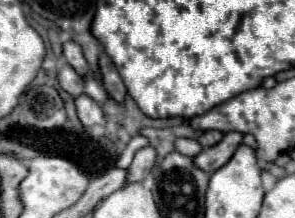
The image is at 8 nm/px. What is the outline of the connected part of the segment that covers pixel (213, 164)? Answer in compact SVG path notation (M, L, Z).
M235 131L227 133L217 145L207 147L199 155L195 155L193 157L193 165L197 169L203 169L205 173L211 175L213 171L217 171L219 167L223 167L231 159L231 155L235 153L235 149L241 143L241 139L243 139L241 133L235 133Z

